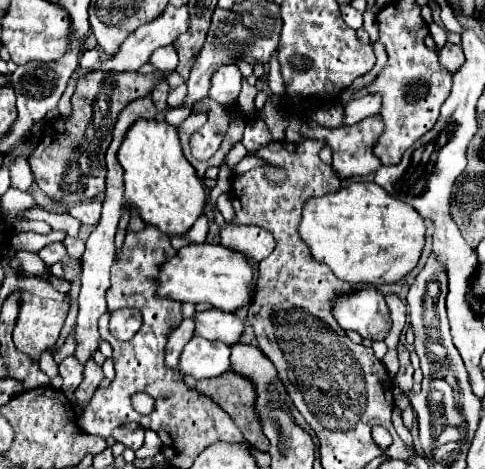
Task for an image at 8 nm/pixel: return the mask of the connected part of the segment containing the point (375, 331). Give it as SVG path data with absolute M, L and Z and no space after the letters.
M376 288L338 296L334 300L334 318L344 330L354 330L372 342L384 340L392 328L384 294Z

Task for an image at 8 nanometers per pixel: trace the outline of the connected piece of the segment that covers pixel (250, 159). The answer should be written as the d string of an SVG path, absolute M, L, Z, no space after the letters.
M246 156L246 158L242 158L242 160L232 168L232 174L234 174L234 176L242 176L244 172L248 172L248 170L252 170L252 168L256 168L256 166L264 166L264 162L262 162L258 156Z

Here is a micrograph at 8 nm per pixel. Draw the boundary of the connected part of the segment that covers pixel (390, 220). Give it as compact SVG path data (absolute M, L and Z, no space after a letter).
M354 182L336 194L308 200L304 206L304 218L300 222L300 236L310 246L316 262L330 266L330 270L344 282L366 282L372 286L394 284L412 272L424 248L424 230L426 226L420 214L412 206L400 202L398 198L392 198L376 182Z

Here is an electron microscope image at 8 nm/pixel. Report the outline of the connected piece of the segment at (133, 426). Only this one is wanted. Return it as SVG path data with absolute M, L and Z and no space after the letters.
M130 422L130 424L124 424L124 426L116 428L112 432L112 438L116 442L122 442L126 448L138 450L144 444L144 428L140 424L136 424L136 422Z

